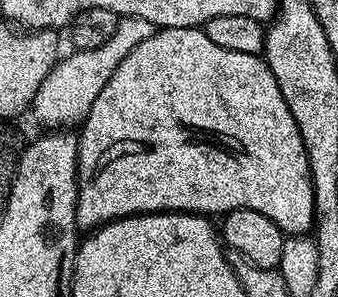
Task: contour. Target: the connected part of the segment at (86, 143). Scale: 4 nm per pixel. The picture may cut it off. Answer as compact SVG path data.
M202 28L156 29L153 35L149 35L149 39L145 39L145 43L137 43L137 47L133 47L133 51L129 51L129 55L125 55L125 59L121 59L121 67L117 67L117 71L113 71L113 79L109 79L109 83L105 83L101 95L97 95L97 99L93 99L93 107L87 118L81 123L77 136L79 138L79 194L77 195L75 224L80 230L94 231L100 225L107 225L110 221L116 221L122 217L134 217L136 213L198 213L200 215L216 213L216 215L222 215L234 209L248 209L249 211L261 211L261 215L273 219L273 223L277 223L277 227L281 227L281 231L285 235L307 235L312 232L315 224L315 208L313 207L313 183L309 171L309 159L305 155L305 143L301 143L301 131L297 131L297 123L293 119L293 114L289 112L289 103L285 103L285 95L281 95L281 87L277 87L277 79L273 79L273 71L269 71L267 62L262 56L254 57L245 55L241 51L225 51L225 47L217 47L217 43L213 43L213 39L209 39L209 35L205 35Z

